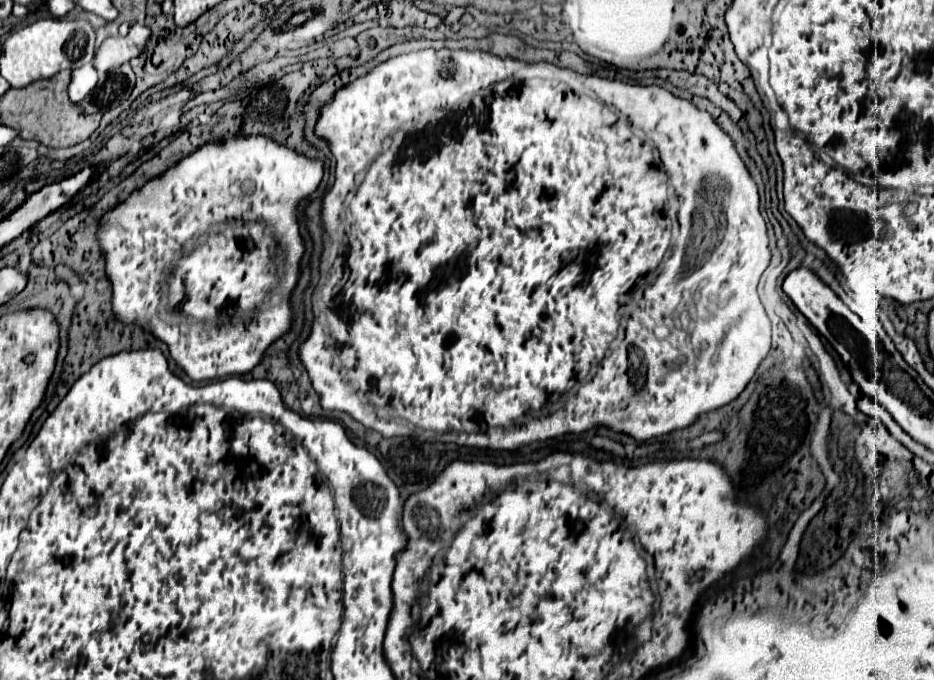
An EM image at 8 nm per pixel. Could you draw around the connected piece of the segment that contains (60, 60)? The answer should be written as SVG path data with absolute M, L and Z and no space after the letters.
M43 18L23 26L3 42L1 76L13 88L25 88L35 80L55 76L59 70L79 68L91 62L93 56L95 56L95 30L87 20L75 22L61 18Z

